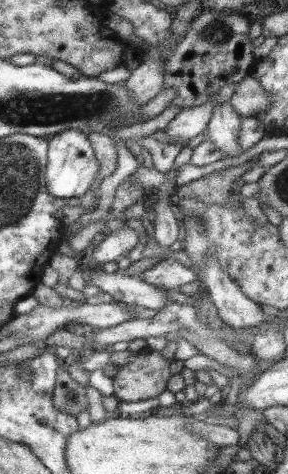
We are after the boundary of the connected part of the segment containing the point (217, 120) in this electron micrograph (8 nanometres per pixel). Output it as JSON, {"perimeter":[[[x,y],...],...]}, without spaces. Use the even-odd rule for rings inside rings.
{"perimeter":[[[226,102],[213,104],[212,116],[208,119],[207,140],[214,143],[218,151],[224,153],[224,159],[236,157],[240,154],[238,150],[238,131],[240,131],[241,117]]]}

